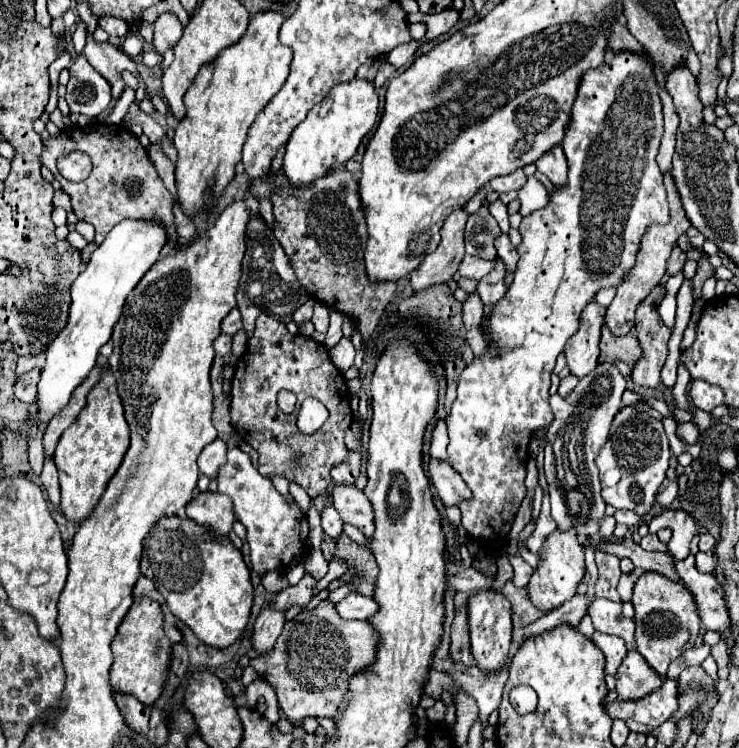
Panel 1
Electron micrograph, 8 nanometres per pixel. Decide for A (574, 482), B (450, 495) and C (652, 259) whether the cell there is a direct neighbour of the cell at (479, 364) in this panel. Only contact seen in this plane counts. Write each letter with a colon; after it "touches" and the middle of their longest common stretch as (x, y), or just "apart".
A: touches (551, 411)
B: touches (461, 479)
C: touches (650, 226)

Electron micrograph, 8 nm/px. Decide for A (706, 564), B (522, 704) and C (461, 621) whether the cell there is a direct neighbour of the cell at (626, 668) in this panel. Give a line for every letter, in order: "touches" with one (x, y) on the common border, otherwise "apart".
A: apart
B: apart
C: apart

